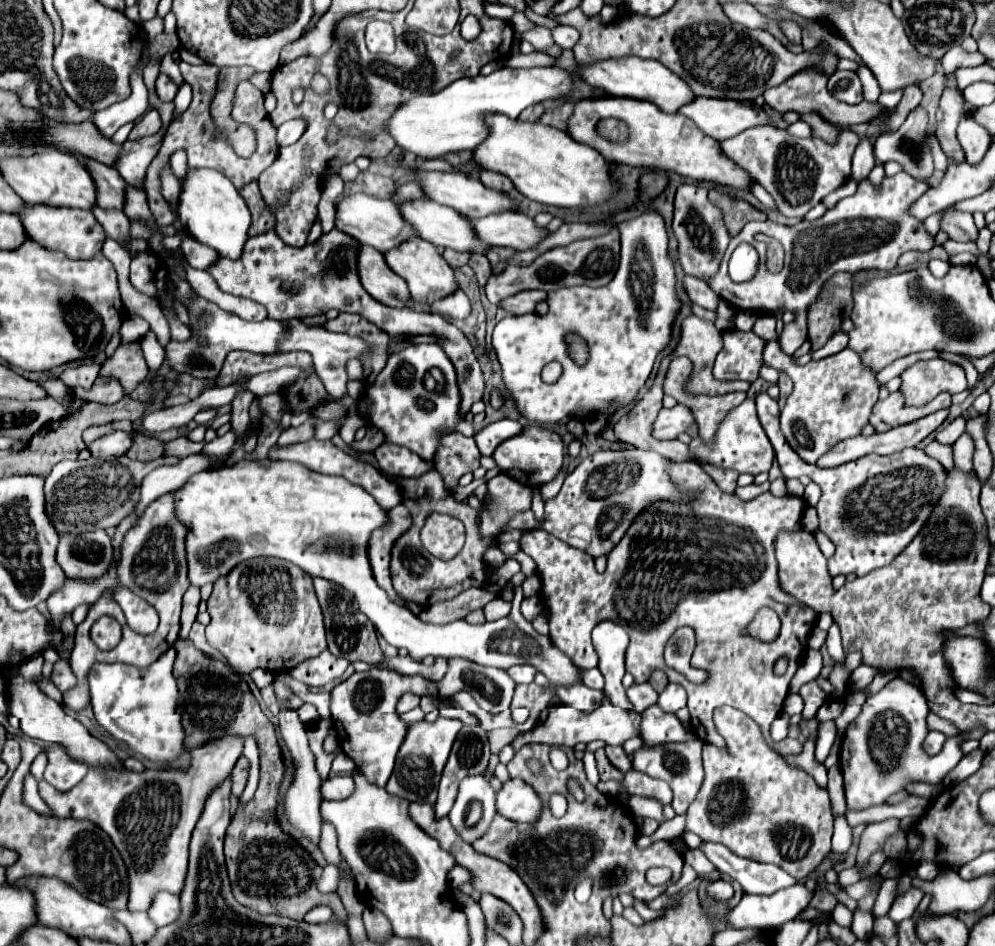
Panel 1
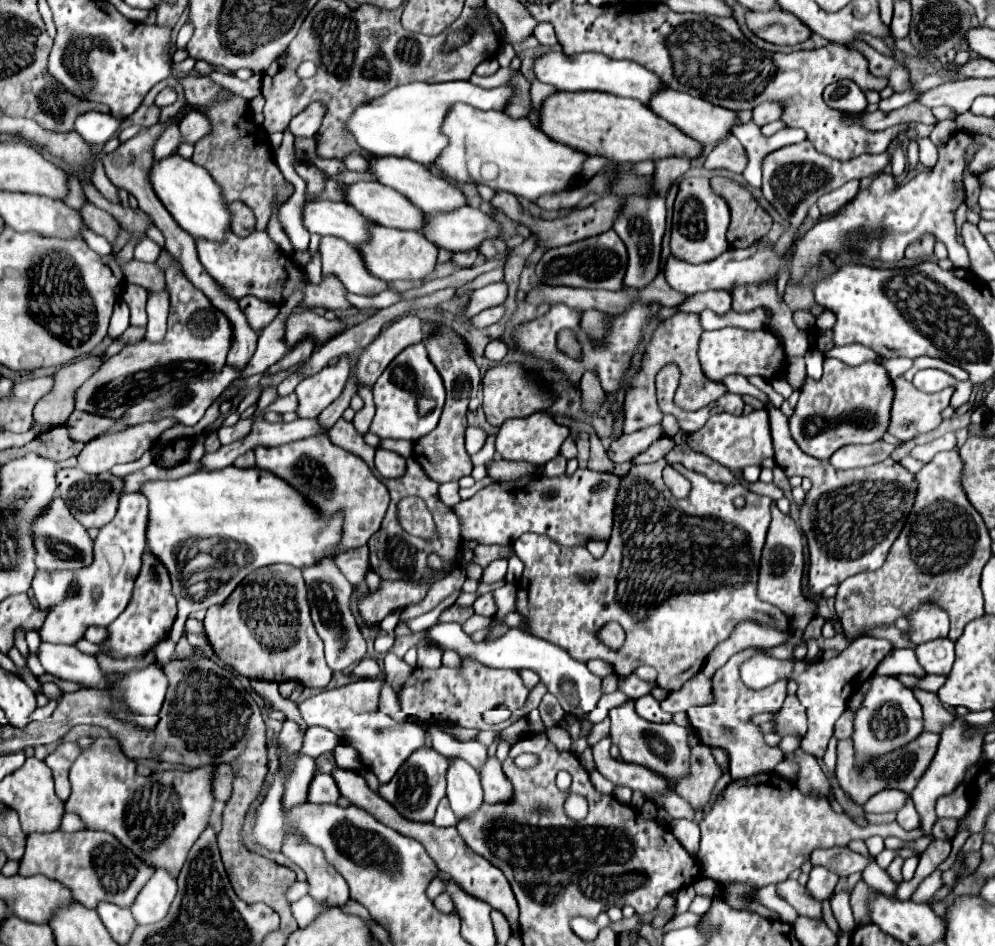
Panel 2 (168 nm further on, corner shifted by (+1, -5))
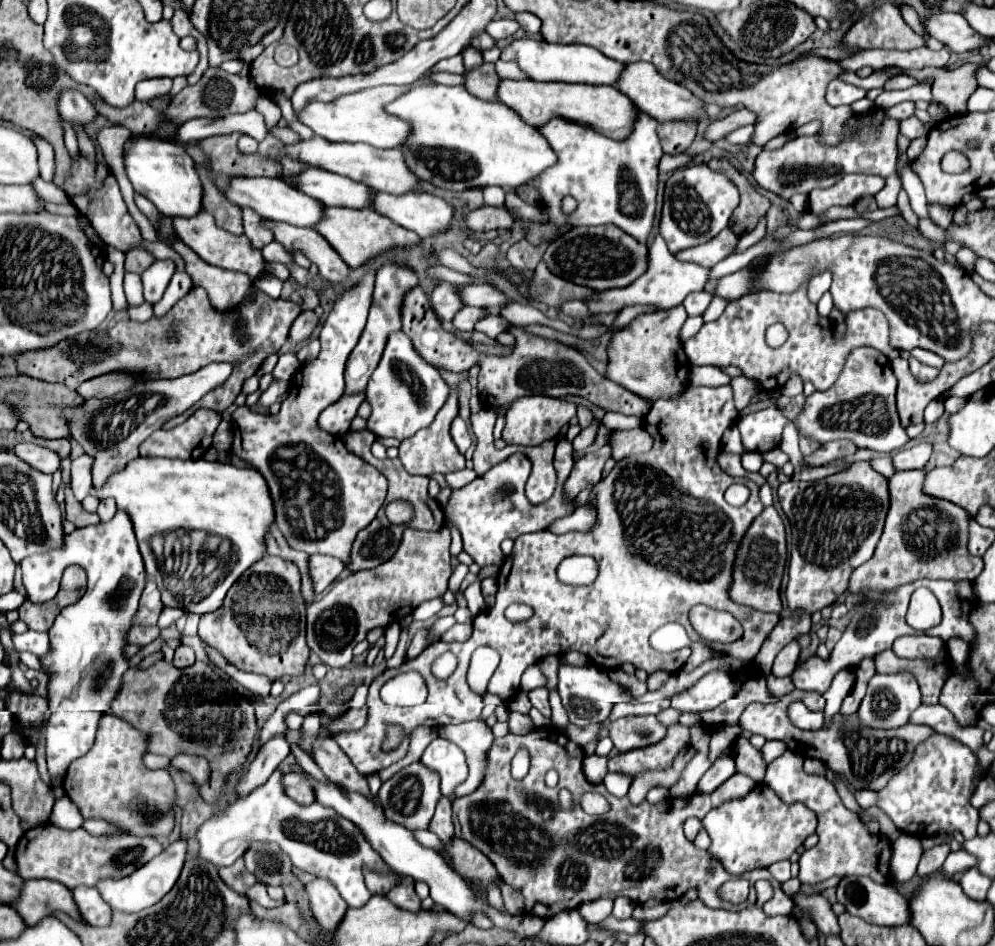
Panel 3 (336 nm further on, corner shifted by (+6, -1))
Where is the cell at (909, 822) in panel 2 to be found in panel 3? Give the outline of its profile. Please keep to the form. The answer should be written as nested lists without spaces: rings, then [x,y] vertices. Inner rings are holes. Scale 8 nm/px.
[[[933,734],[929,740],[917,746],[913,760],[905,768],[901,768],[883,790],[877,792],[879,794],[877,806],[897,824],[901,832],[907,832],[917,838],[946,833],[946,826],[951,826],[951,829],[959,830],[966,840],[972,839],[973,836],[977,836],[977,822],[979,822],[977,808],[969,804],[969,796],[973,794],[975,770],[977,758],[965,744],[943,734]]]

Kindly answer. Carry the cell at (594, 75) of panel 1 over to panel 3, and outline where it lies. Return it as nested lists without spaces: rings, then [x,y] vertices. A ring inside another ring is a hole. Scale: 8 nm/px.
[[[523,38],[511,42],[503,52],[501,60],[517,60],[519,68],[529,74],[531,80],[539,82],[585,82],[585,84],[609,84],[619,80],[625,64],[603,56],[599,50],[583,44],[549,44],[545,40]]]

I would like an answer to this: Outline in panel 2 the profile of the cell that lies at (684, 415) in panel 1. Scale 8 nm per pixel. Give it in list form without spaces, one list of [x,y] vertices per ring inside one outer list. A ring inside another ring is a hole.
[[[652,426],[652,428],[646,428],[646,430],[634,432],[634,434],[622,434],[620,438],[616,438],[616,440],[610,444],[608,456],[610,456],[610,460],[616,462],[616,464],[628,462],[628,460],[634,458],[636,454],[644,452],[644,450],[646,450],[654,440],[658,440],[660,436],[664,436],[662,426]]]

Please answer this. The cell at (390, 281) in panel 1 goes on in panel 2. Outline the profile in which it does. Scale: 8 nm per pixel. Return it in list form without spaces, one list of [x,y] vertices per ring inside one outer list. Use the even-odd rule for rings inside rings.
[[[324,236],[320,238],[320,260],[322,260],[322,276],[334,276],[342,282],[348,292],[374,296],[382,290],[390,288],[384,280],[376,280],[368,276],[364,262],[360,262],[360,252],[348,244],[346,240]]]

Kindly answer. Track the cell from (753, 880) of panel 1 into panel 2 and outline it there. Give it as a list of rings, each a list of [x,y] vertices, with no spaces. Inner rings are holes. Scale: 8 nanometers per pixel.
[[[784,880],[778,884],[778,892],[792,904],[792,908],[806,918],[822,920],[822,902],[816,900],[806,886],[800,886],[796,880]]]

